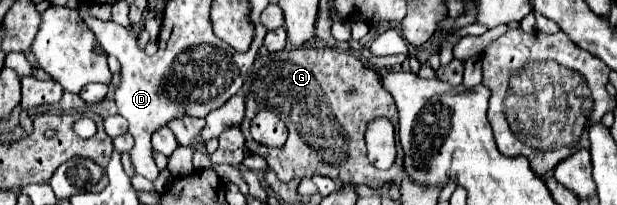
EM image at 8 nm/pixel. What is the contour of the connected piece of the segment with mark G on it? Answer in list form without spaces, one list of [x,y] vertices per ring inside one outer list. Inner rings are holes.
[[[307,46],[279,50],[255,60],[255,72],[247,80],[243,92],[247,100],[247,114],[241,122],[245,146],[249,152],[263,156],[281,182],[319,174],[353,186],[365,184],[369,188],[389,188],[403,180],[401,148],[397,162],[385,172],[375,170],[367,160],[363,134],[369,120],[385,116],[391,122],[397,122],[397,106],[391,94],[381,88],[381,76],[363,66],[355,56],[331,48]],[[259,110],[275,112],[285,122],[289,140],[281,148],[267,148],[251,138],[249,126]]]

